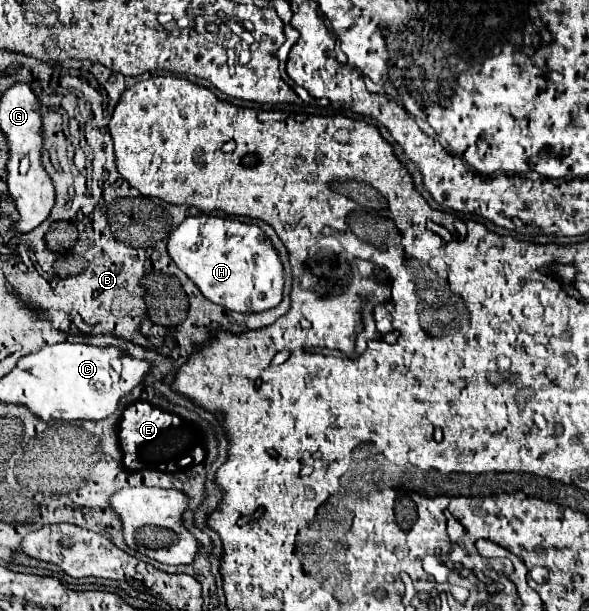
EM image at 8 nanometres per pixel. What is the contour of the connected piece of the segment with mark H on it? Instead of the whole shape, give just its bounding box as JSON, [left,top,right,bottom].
[168,217,284,313]

